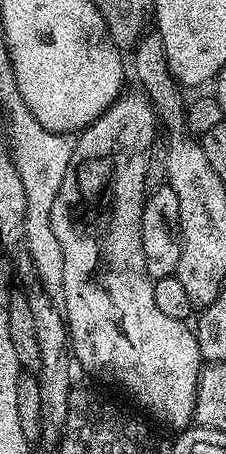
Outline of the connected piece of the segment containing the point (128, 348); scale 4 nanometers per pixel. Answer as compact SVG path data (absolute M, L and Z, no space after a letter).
M126 91L117 97L117 101L109 107L94 124L82 128L73 145L73 153L67 166L67 174L63 174L63 186L59 186L59 194L55 194L55 206L51 206L51 230L55 230L55 238L59 241L59 250L63 250L63 294L59 297L65 313L65 323L69 329L69 342L72 355L90 372L109 384L118 384L143 411L146 417L154 416L161 424L169 428L184 430L194 423L197 410L197 389L201 382L203 361L197 333L184 320L167 318L167 314L155 306L155 290L153 281L147 274L147 266L143 258L143 242L141 241L141 212L145 209L147 191L144 188L144 175L147 169L148 152L154 140L159 136L159 117L153 111L152 103L144 91Z

